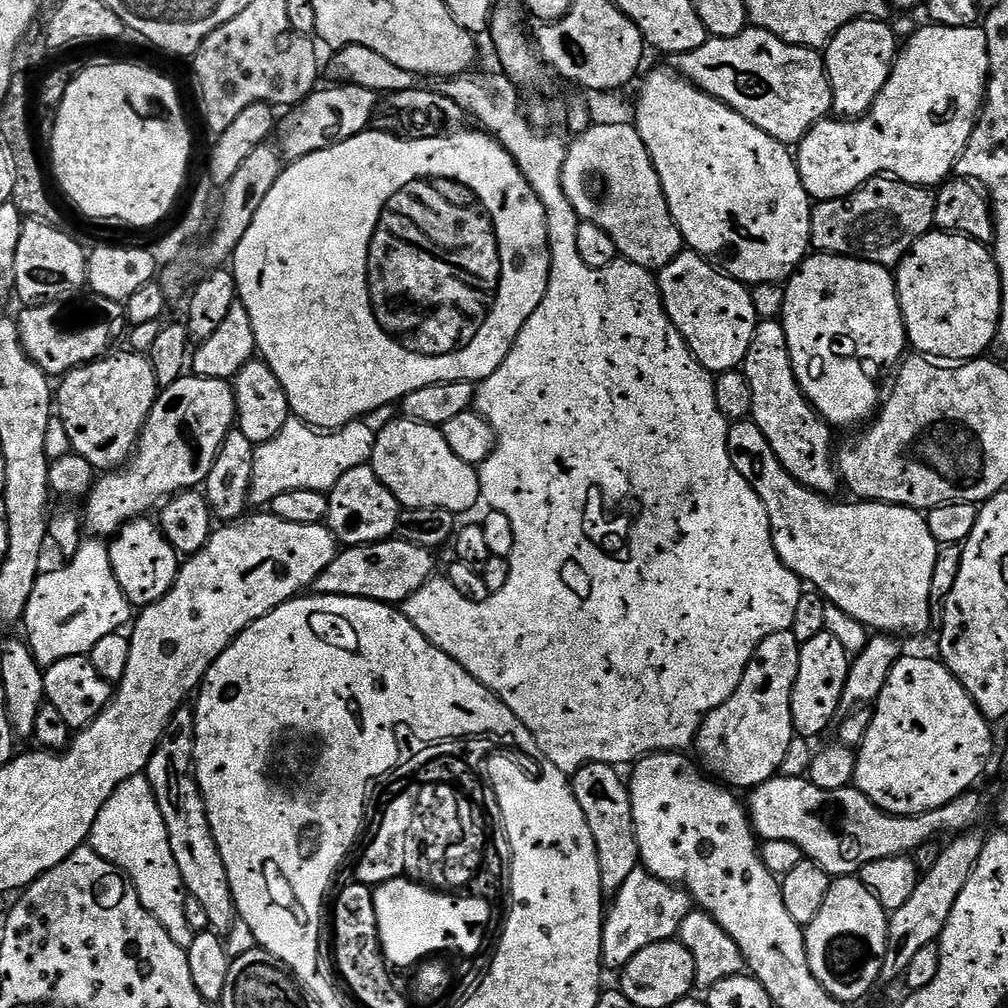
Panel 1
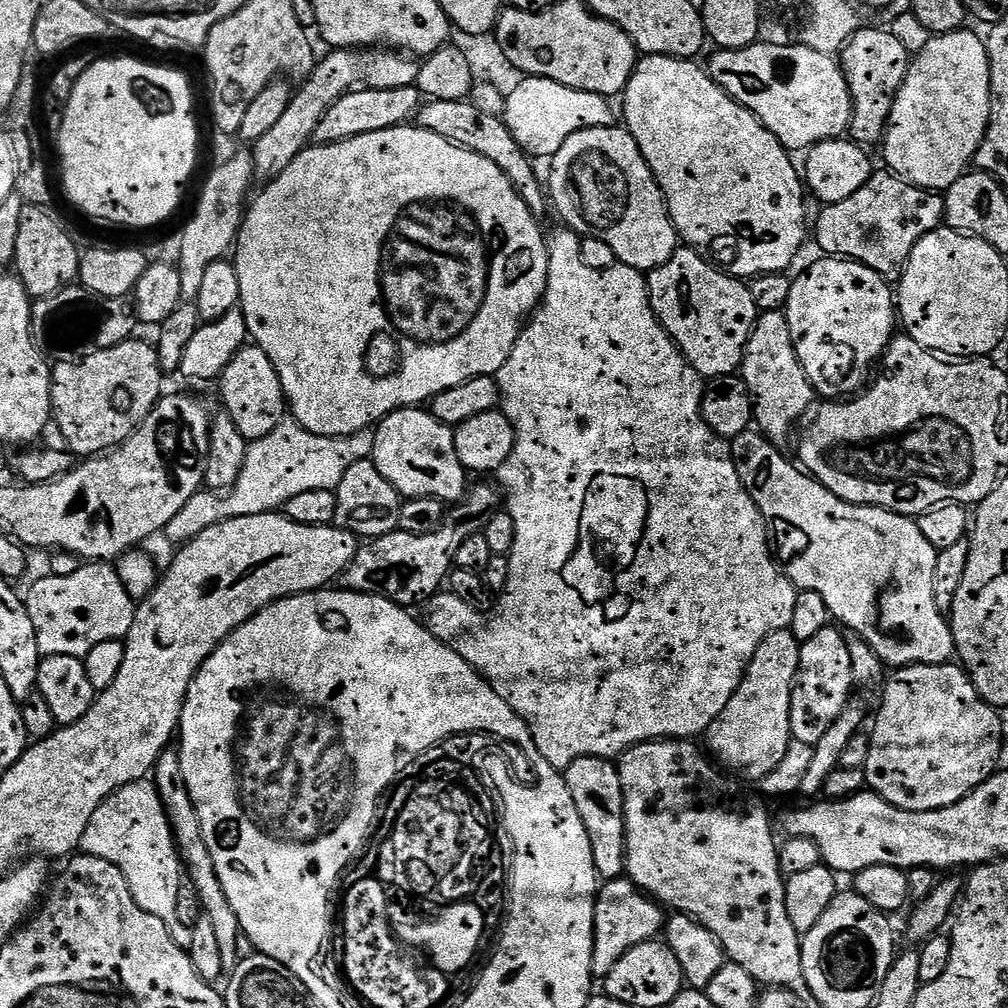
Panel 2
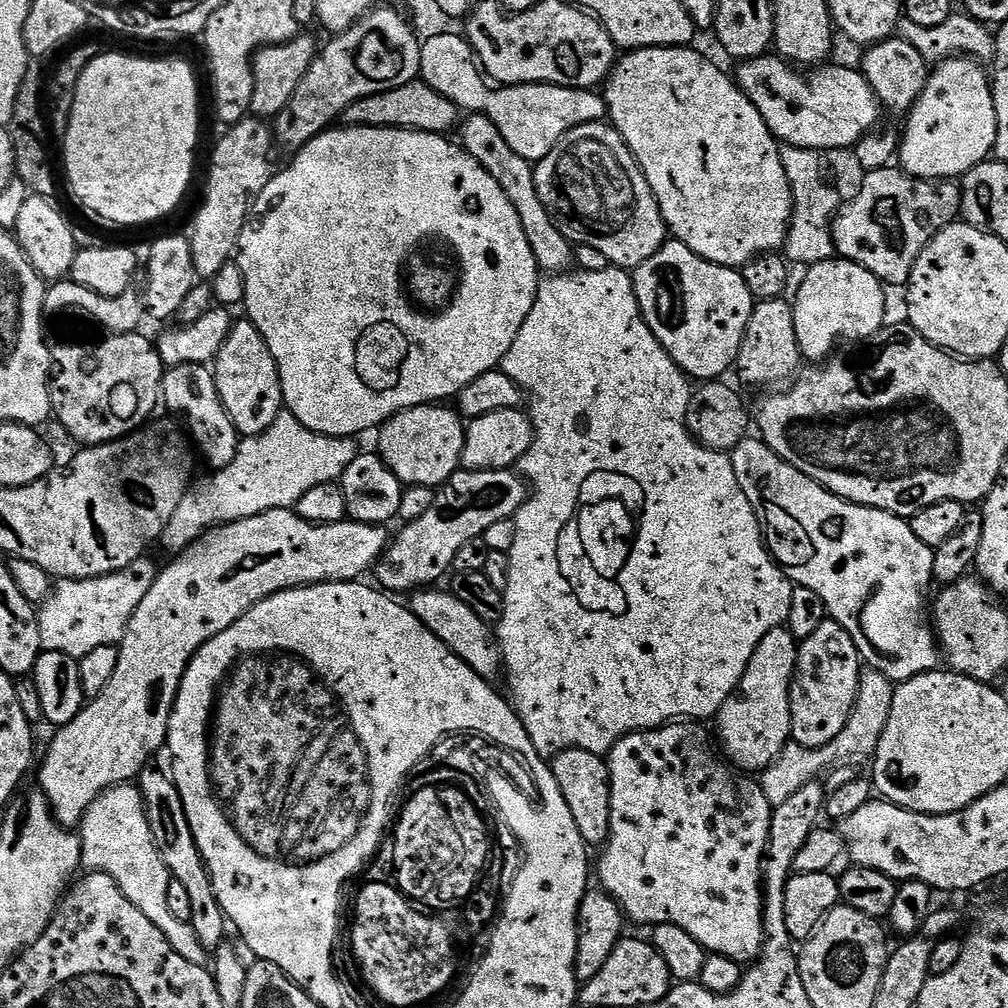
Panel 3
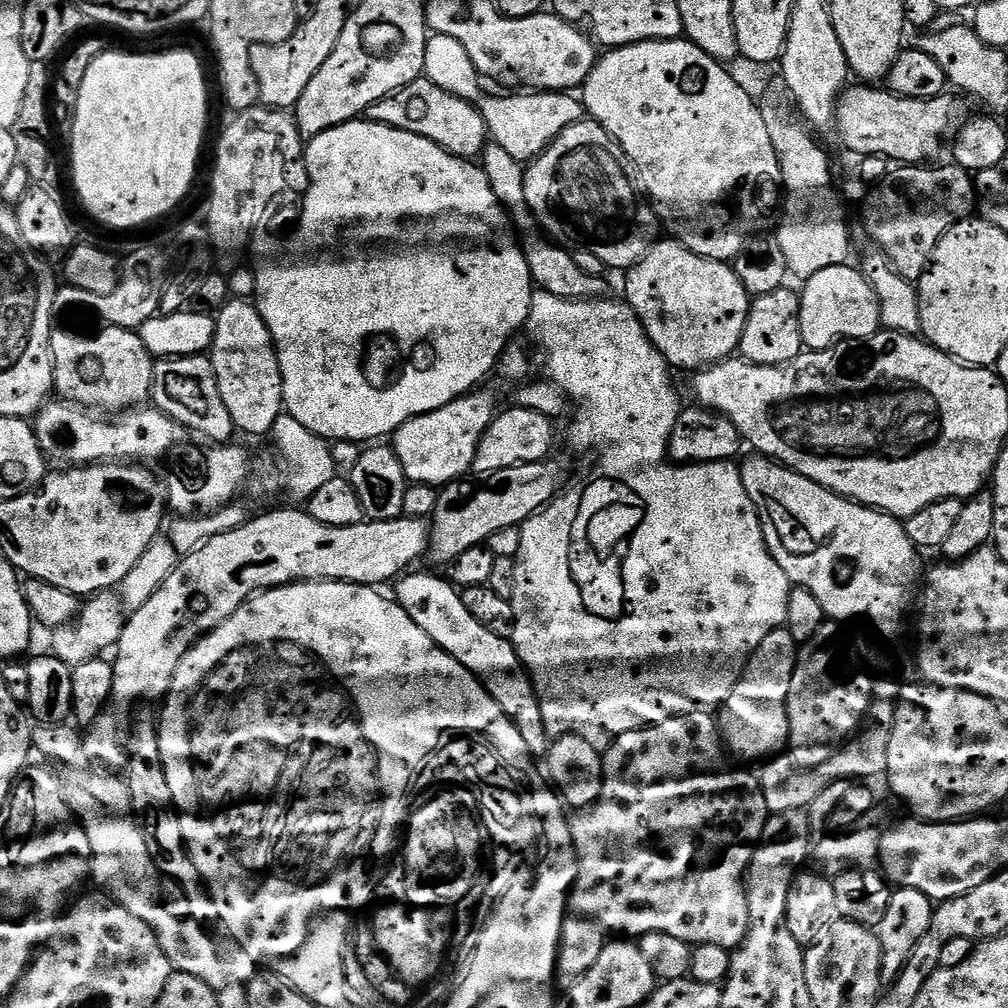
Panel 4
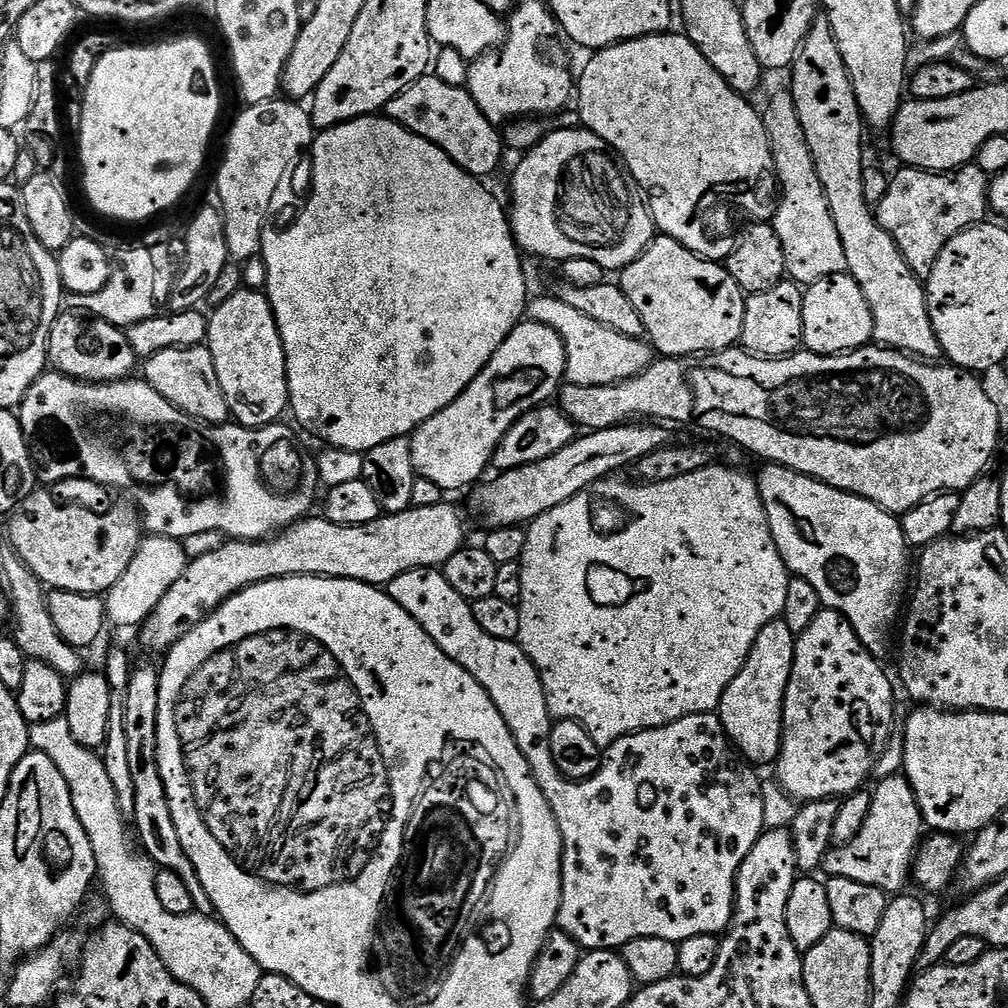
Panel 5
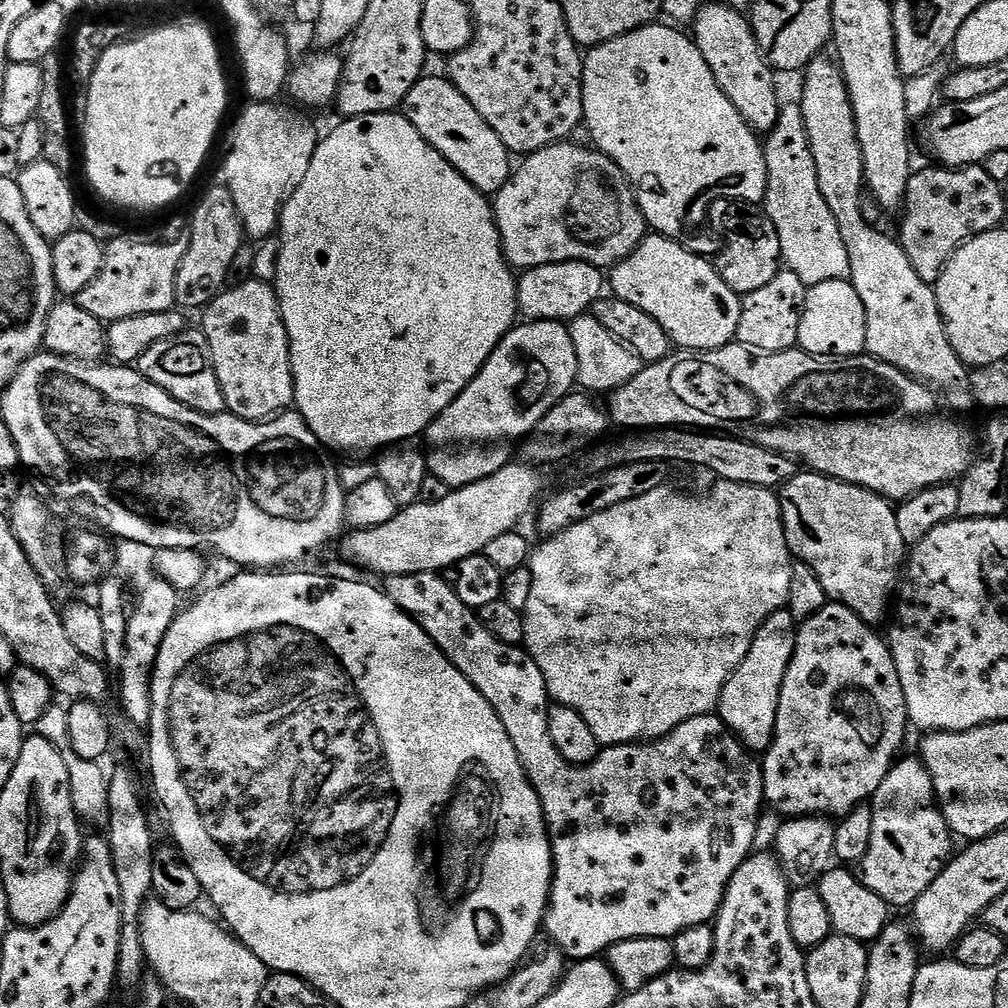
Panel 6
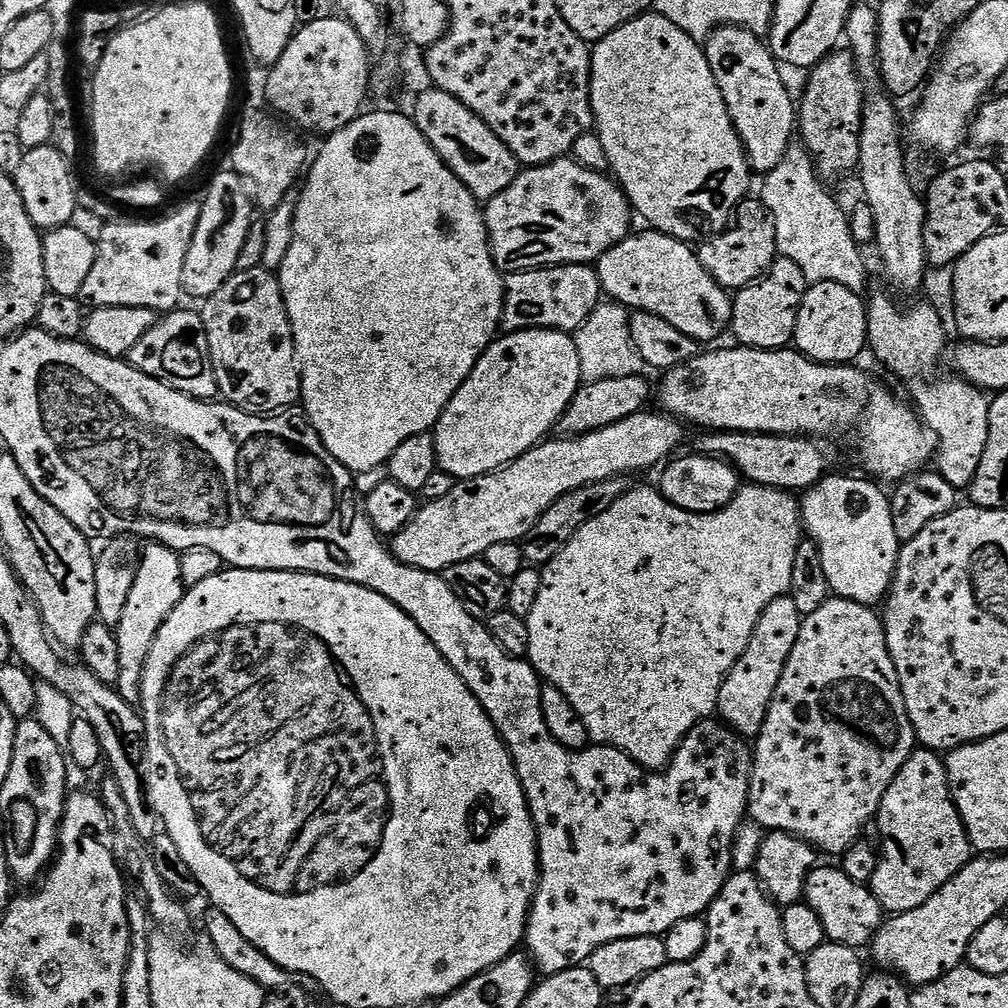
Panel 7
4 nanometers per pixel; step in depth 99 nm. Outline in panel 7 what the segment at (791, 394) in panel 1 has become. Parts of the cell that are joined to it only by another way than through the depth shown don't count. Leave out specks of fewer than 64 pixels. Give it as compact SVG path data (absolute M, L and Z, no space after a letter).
M777 258L759 280L748 284L735 293L732 301L732 322L730 325L731 335L736 335L735 343L745 348L761 348L767 352L789 347L796 335L798 314L809 287L810 281L806 278L806 274L802 274L802 266L798 266L798 262Z

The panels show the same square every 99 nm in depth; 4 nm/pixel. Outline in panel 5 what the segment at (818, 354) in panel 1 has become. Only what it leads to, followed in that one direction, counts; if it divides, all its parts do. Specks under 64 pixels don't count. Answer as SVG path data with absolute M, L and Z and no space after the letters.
M847 271L822 278L818 282L807 285L804 293L803 347L809 352L817 352L823 356L835 356L837 352L852 352L873 343L874 318L870 314L870 306L854 277Z

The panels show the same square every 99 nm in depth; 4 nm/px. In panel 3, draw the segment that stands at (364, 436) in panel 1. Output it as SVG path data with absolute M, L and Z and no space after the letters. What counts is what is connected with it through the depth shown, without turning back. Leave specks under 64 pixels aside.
M281 410L278 418L262 434L243 437L238 446L238 454L234 454L234 462L230 466L213 471L200 485L184 493L182 502L178 502L178 510L170 514L170 522L166 522L159 543L171 554L187 552L205 532L219 528L221 524L233 524L246 518L261 516L264 512L279 508L295 509L298 498L302 494L314 490L314 486L335 484L344 475L346 466L354 462L358 454L357 441L342 436L323 436L298 422L294 414Z

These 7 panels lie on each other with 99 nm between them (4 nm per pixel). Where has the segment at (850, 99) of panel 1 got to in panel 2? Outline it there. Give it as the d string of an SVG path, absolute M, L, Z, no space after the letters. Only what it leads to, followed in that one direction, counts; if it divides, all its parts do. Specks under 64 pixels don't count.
M862 26L849 38L843 52L839 53L838 63L844 71L852 99L852 123L848 126L847 135L853 144L879 145L892 119L894 98L908 73L910 54L887 27Z

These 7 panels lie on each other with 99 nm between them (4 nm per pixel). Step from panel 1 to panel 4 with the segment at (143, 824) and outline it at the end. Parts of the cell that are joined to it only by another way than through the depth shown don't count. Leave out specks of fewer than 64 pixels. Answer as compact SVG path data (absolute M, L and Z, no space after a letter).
M108 770L96 771L100 772L80 772L66 784L68 805L80 827L84 829L86 838L89 839L90 850L92 851L91 879L96 879L101 884L97 885L113 900L117 900L119 904L126 906L126 910L130 910L130 914L134 914L134 918L142 918L142 922L146 922L146 926L150 926L154 930L166 958L170 958L170 962L176 967L177 972L194 974L194 978L206 982L206 986L217 990L231 984L247 985L248 981L253 980L257 974L257 960L250 958L250 954L246 950L242 950L240 945L231 939L215 940L208 933L211 931L205 925L199 924L197 920L191 918L187 920L173 918L166 911L166 906L162 906L156 863L150 858L150 850L146 850L146 838L142 834L140 825L136 823L132 811L128 781L121 777L119 780L116 777L119 775Z

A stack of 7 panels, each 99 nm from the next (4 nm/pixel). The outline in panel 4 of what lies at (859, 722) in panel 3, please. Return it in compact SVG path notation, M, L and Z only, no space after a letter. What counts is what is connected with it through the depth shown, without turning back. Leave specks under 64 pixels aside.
M892 678L877 679L872 685L872 706L870 720L867 726L861 727L858 734L853 735L843 746L837 747L822 766L813 768L798 768L787 755L780 754L775 757L776 768L772 768L764 779L761 779L762 794L766 798L769 813L785 812L786 810L805 810L830 786L830 782L847 780L849 782L868 782L871 776L883 777L888 771L886 758L890 754L890 734L896 717L896 705L900 703L901 685L895 684Z

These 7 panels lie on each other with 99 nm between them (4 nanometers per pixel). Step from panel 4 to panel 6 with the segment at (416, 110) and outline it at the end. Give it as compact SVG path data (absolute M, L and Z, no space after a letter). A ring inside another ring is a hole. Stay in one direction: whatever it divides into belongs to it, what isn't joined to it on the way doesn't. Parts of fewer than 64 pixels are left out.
M425 75L412 87L410 94L406 94L402 105L402 114L426 138L458 174L462 174L479 192L485 194L495 194L502 190L502 186L508 181L508 177L514 171L514 160L510 155L508 147L494 134L494 130L466 102L466 98L459 92L451 80L443 75L431 76ZM441 76L441 77L440 77ZM512 160L513 164L512 164Z

